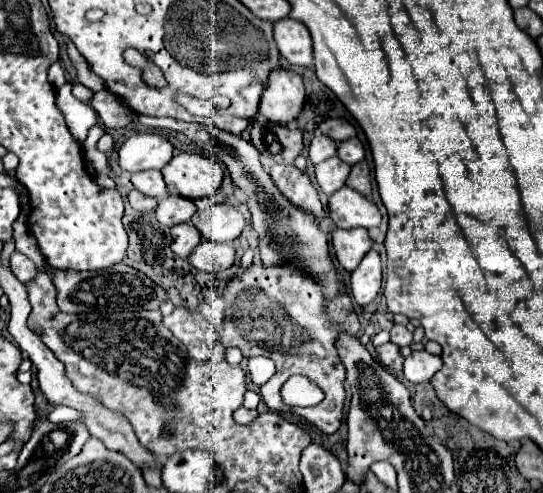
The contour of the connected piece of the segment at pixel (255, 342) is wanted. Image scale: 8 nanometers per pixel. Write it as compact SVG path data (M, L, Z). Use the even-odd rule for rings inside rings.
M251 265L245 271L237 271L229 281L223 299L227 301L227 309L223 331L219 331L221 343L225 347L239 347L245 357L265 355L275 361L275 375L261 385L261 395L267 407L275 411L293 411L323 433L335 433L341 425L345 401L345 367L339 361L335 341L339 329L349 331L351 335L357 335L361 329L349 297L341 291L335 301L327 301L321 295L319 283L295 267ZM291 375L305 375L323 389L325 399L315 407L287 407L279 391Z

